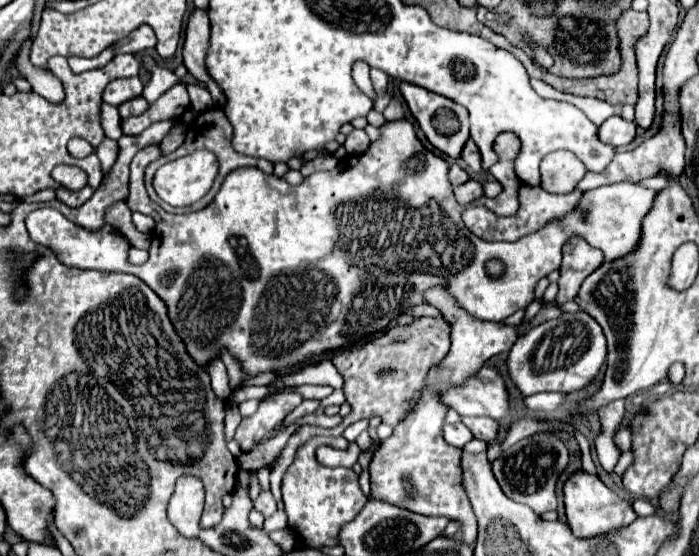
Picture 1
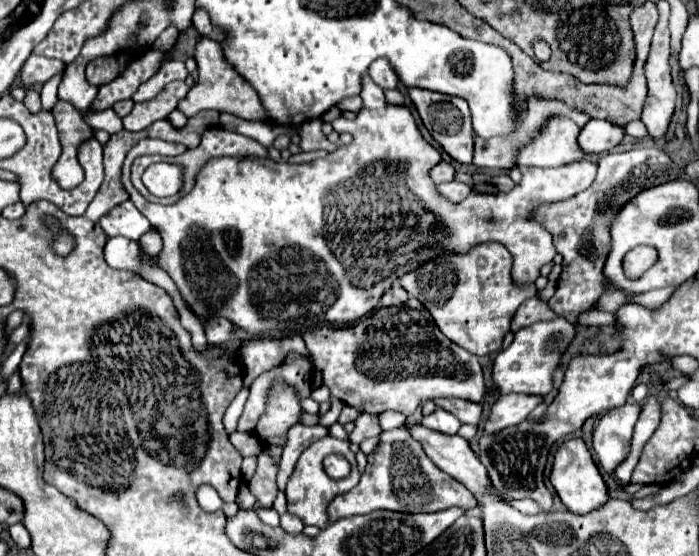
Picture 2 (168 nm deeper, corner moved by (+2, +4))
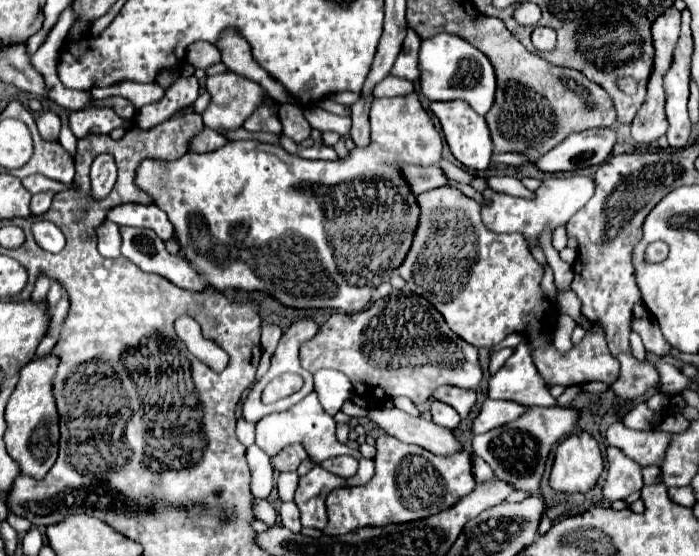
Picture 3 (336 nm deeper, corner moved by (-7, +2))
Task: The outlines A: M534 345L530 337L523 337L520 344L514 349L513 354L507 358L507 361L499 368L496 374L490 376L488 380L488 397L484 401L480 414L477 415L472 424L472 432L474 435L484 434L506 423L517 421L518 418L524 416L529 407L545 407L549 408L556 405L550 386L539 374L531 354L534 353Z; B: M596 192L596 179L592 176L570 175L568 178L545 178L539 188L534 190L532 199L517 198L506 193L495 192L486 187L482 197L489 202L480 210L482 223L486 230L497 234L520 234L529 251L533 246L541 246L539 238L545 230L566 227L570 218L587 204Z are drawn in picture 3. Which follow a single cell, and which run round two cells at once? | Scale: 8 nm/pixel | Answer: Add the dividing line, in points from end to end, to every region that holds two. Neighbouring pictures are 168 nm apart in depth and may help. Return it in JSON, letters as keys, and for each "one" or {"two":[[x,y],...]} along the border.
{"A":{"two":[[489,399],[510,399],[519,401],[528,407]]},"B":"one"}

